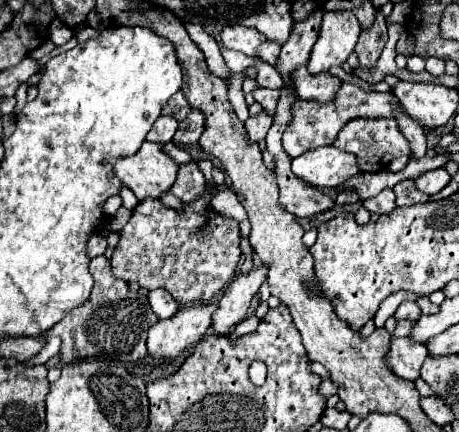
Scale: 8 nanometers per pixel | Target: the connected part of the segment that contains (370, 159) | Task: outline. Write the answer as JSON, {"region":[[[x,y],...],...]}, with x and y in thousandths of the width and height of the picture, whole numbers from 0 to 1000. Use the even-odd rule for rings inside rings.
{"region":[[[797,271],[771,275],[745,294],[728,336],[736,336],[736,345],[745,345],[745,350],[771,354],[780,363],[780,382],[793,400],[832,396],[845,387],[845,377],[854,368],[893,359],[893,336],[889,336],[885,317],[871,308],[867,285],[858,275],[797,275]]]}

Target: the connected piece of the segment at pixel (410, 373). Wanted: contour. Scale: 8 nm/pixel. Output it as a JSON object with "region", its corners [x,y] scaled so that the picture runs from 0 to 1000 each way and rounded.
{"region":[[[854,780],[854,799],[841,836],[867,873],[906,882],[915,873],[915,850],[928,822],[932,822],[932,808],[919,794],[902,794],[889,780],[885,785]]]}

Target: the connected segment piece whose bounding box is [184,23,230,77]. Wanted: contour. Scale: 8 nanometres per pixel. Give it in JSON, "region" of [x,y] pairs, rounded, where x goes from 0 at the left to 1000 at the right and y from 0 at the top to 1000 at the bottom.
{"region":[[[405,53],[401,63],[405,63],[410,81],[418,86],[418,95],[440,113],[440,123],[444,123],[444,132],[449,132],[453,160],[458,160],[466,174],[475,174],[475,178],[492,178],[492,174],[501,169],[501,160],[492,155],[492,146],[488,146],[488,137],[484,137],[484,123],[479,123],[479,109],[475,109],[471,90],[458,86],[458,81],[440,67],[440,58]]]}

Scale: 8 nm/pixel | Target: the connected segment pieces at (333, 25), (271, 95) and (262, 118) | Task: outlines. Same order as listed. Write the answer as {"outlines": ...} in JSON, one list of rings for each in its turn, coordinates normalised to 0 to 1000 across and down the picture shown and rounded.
{"outlines":[[[[706,25],[697,81],[671,146],[675,174],[693,174],[702,164],[715,164],[719,155],[745,155],[771,118],[784,72],[789,67],[780,58],[780,44],[767,30],[745,25],[732,35]]],[[[558,201],[549,220],[553,220],[553,229],[571,243],[571,252],[580,252],[588,266],[597,266],[597,252],[601,252],[601,238],[606,238],[606,225],[610,225],[610,211],[606,211],[606,206]]],[[[566,257],[558,271],[545,271],[532,289],[536,289],[540,317],[545,317],[549,326],[566,331],[566,326],[584,313],[584,303],[588,303],[588,294],[593,294],[593,271],[588,271],[580,257]]]]}

